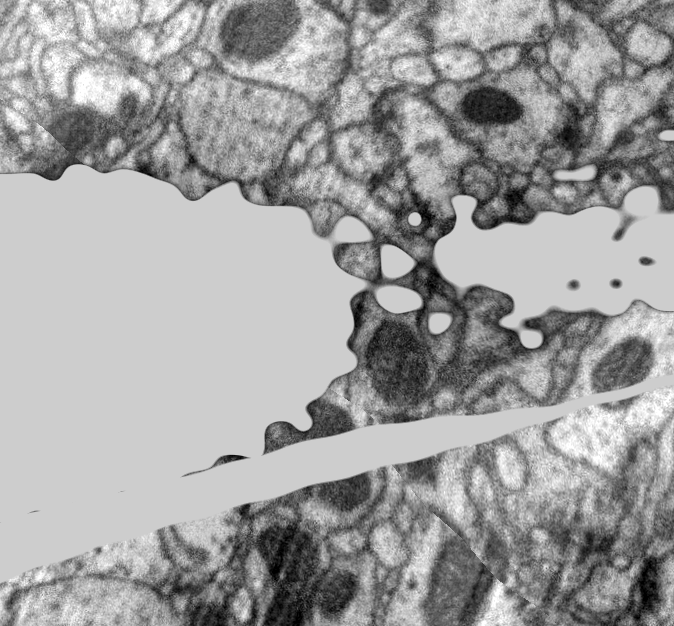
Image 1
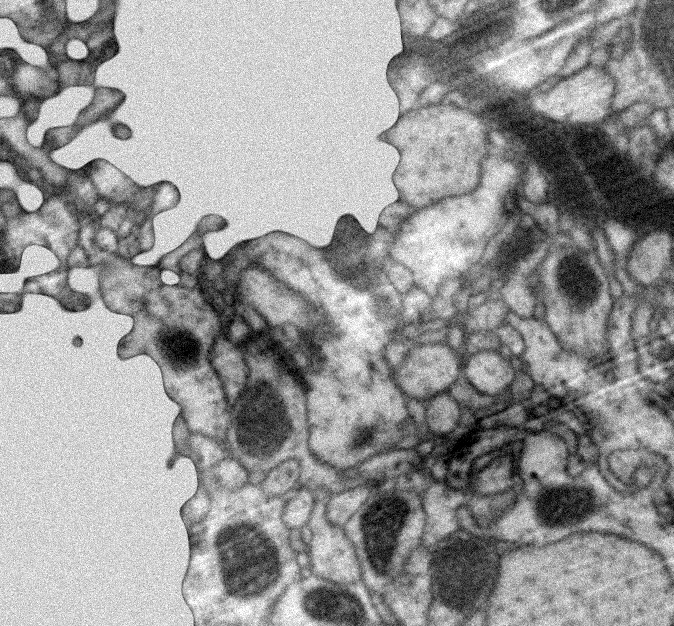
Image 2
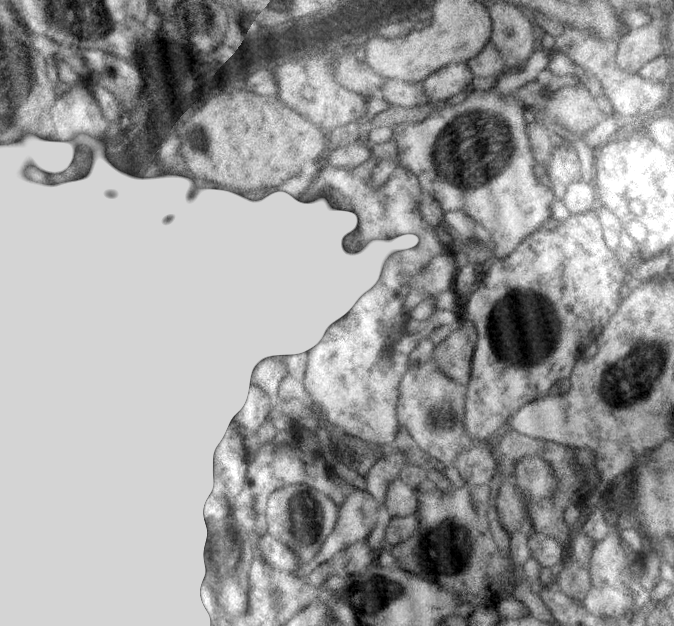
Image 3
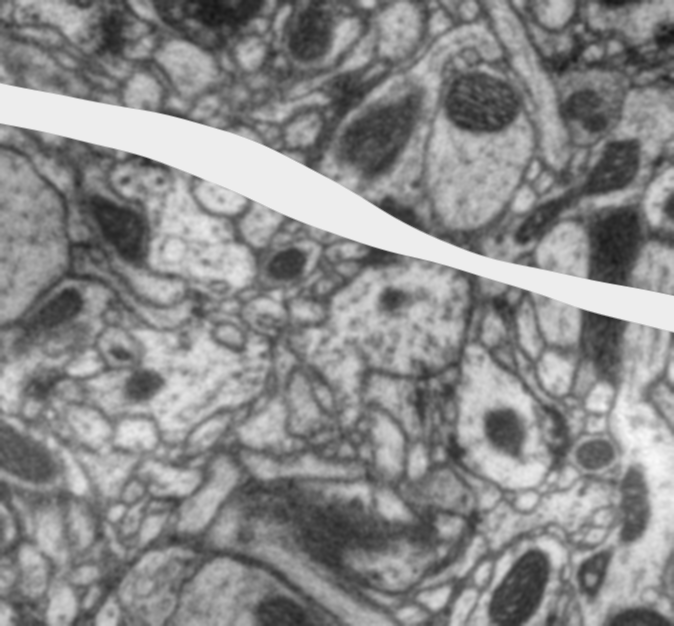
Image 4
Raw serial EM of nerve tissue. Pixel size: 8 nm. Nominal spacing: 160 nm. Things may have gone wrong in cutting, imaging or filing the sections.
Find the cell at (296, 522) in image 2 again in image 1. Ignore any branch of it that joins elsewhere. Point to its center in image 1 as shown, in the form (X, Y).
(389, 545)

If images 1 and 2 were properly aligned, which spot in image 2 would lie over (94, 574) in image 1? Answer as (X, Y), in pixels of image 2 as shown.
(604, 532)

